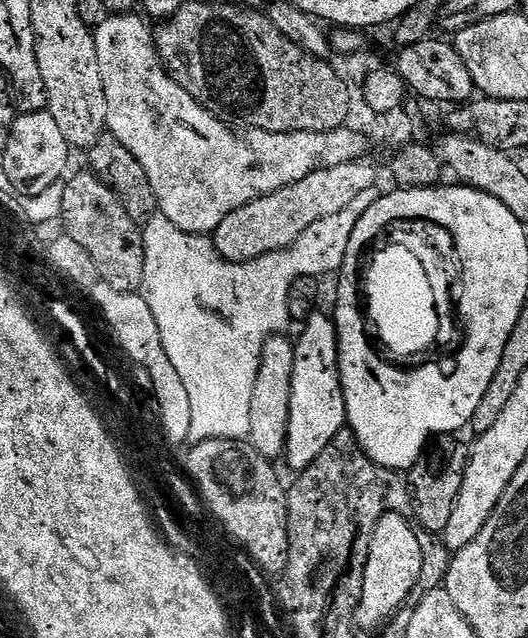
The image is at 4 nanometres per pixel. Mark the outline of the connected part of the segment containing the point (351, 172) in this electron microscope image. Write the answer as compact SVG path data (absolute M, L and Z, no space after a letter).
M367 160L350 162L349 164L337 164L337 168L325 168L305 176L305 180L297 180L297 184L289 184L272 194L261 196L225 216L219 227L213 231L215 247L219 249L219 255L229 262L248 262L254 258L260 258L266 254L272 254L294 244L307 228L313 226L319 220L333 216L341 212L346 205L353 201L365 188L376 185L375 170L367 163Z

